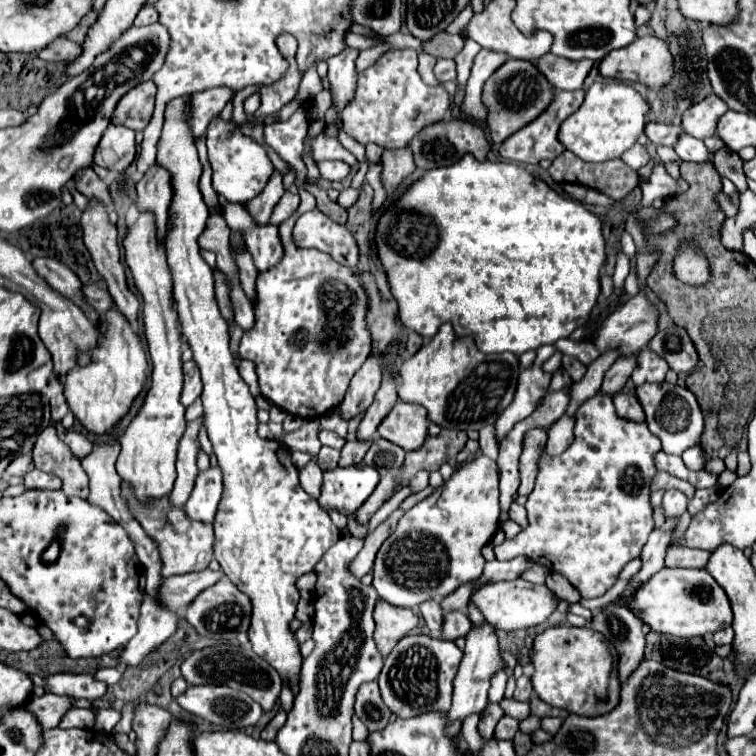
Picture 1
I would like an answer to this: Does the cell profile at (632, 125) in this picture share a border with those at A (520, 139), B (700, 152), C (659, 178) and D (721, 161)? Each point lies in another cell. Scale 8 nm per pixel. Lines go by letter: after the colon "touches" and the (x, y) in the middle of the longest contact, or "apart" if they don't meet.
A: touches (564, 120)
B: apart
C: apart
D: apart

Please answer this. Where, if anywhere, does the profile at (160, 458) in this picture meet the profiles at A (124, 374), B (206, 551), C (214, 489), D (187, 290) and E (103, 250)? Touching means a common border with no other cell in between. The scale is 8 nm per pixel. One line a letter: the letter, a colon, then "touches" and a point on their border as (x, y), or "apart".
A: touches (149, 364)
B: touches (139, 499)
C: apart
D: touches (172, 290)
E: touches (141, 303)

